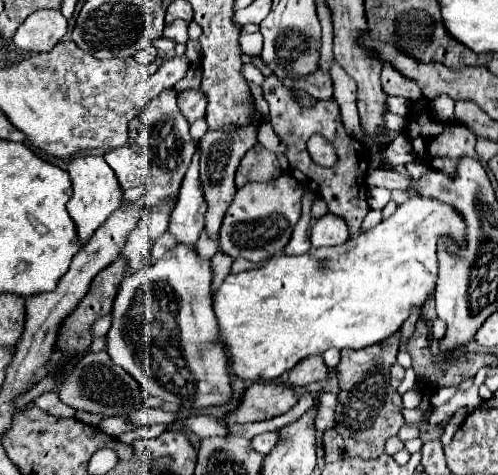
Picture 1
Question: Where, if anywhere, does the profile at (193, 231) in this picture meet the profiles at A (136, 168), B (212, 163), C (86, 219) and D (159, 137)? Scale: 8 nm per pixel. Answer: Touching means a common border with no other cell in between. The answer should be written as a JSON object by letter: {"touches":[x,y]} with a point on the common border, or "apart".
{"A":"apart","B":{"touches":[201,187]},"C":"apart","D":{"touches":[186,171]}}

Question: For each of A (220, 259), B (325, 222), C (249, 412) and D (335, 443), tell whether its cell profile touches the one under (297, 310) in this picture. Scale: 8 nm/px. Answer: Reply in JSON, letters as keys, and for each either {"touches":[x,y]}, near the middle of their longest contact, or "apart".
{"A":{"touches":[222,283]},"B":{"touches":[331,245]},"C":{"touches":[261,380]},"D":{"touches":[370,345]}}

